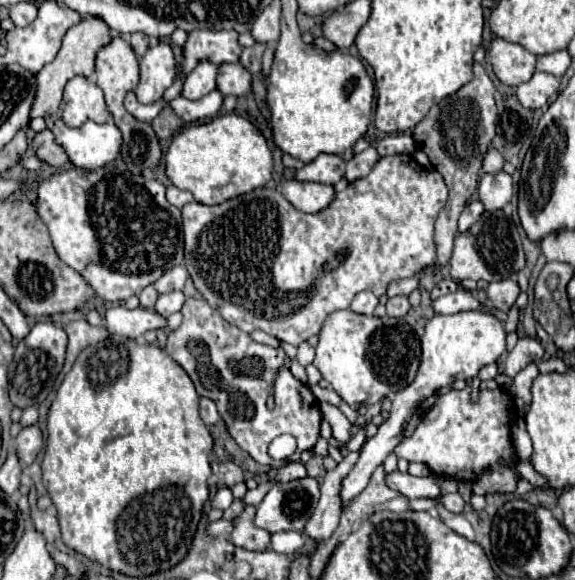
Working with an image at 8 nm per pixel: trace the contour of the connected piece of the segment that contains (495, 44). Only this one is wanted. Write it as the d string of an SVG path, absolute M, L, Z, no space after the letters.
M494 38L488 50L488 58L492 62L494 74L502 84L518 86L536 70L536 56L524 50L520 44L506 42L502 38Z

